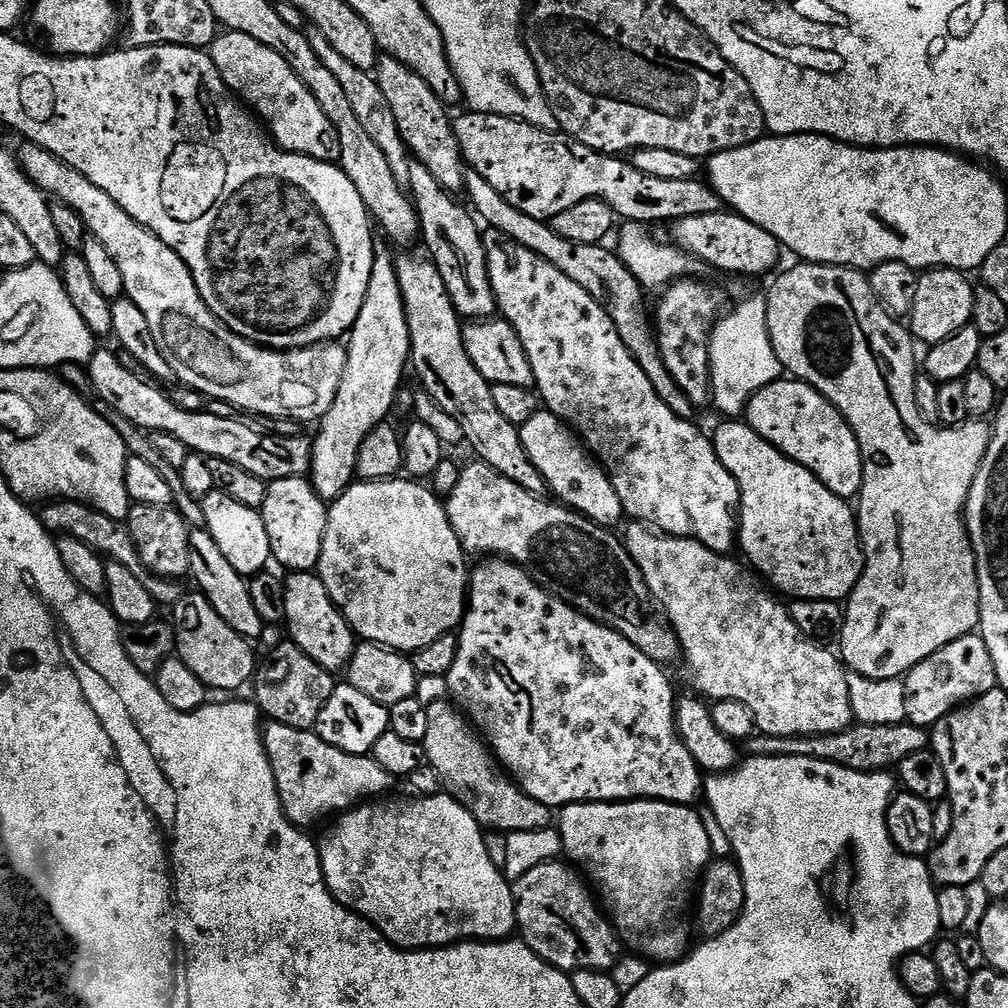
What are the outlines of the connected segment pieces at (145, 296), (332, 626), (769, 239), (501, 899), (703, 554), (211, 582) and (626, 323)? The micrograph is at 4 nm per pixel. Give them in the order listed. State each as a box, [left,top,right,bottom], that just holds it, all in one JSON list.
[[18,142,348,422],[284,571,358,674],[671,210,782,276],[319,794,517,950],[622,522,854,736],[188,530,266,642],[464,171,698,420]]

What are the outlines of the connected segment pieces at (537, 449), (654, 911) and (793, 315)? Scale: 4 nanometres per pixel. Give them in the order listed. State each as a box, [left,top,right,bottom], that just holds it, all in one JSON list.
[[519,410,625,530],[558,800,713,962],[766,262,992,680]]

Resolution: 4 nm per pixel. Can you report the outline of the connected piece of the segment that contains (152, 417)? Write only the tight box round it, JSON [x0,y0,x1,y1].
[86,346,312,482]

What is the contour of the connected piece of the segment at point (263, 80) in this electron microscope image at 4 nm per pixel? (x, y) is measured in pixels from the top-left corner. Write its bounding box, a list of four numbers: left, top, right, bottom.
[208,31,341,161]

